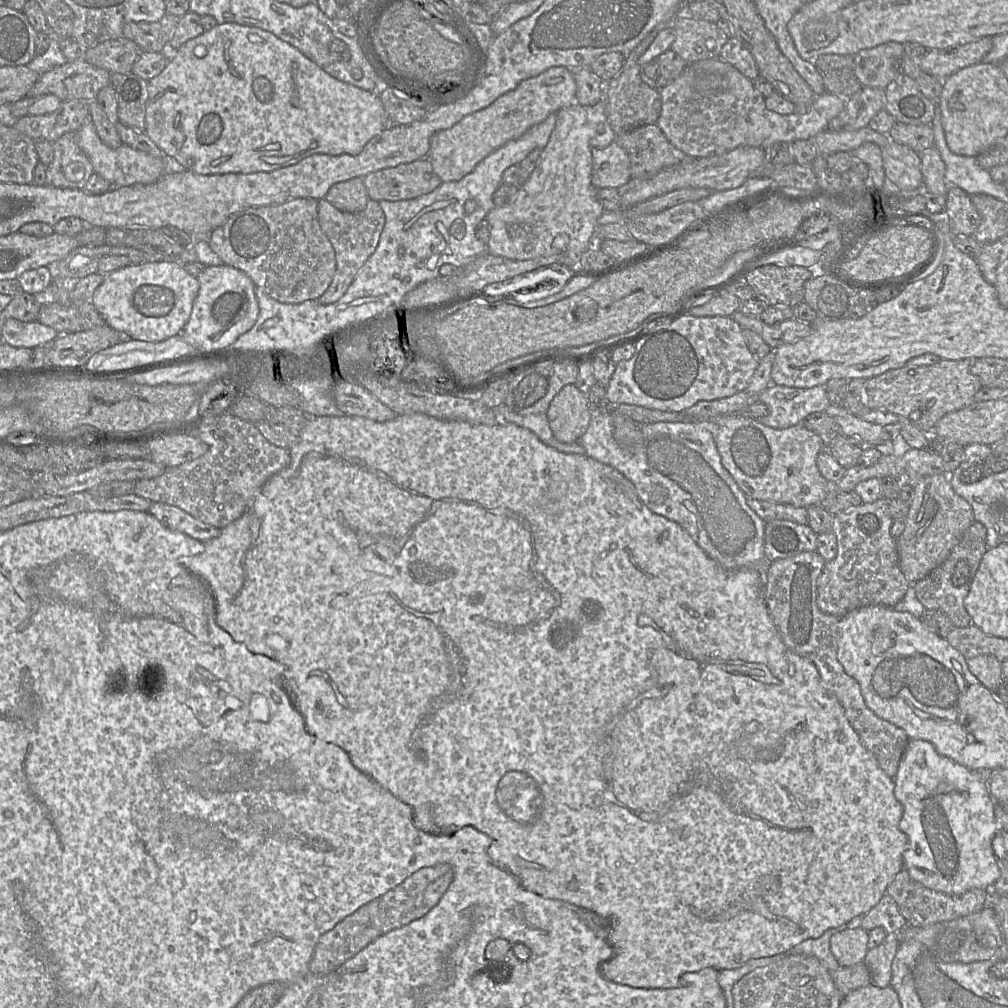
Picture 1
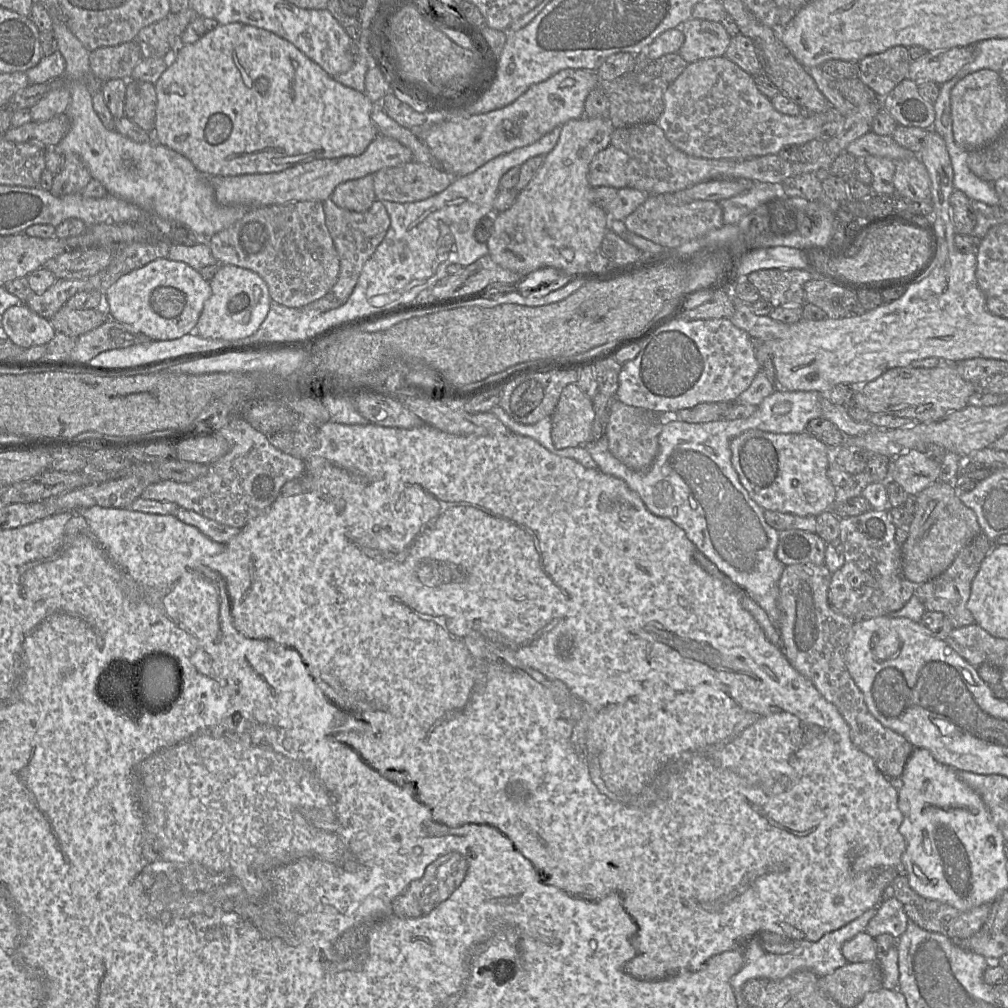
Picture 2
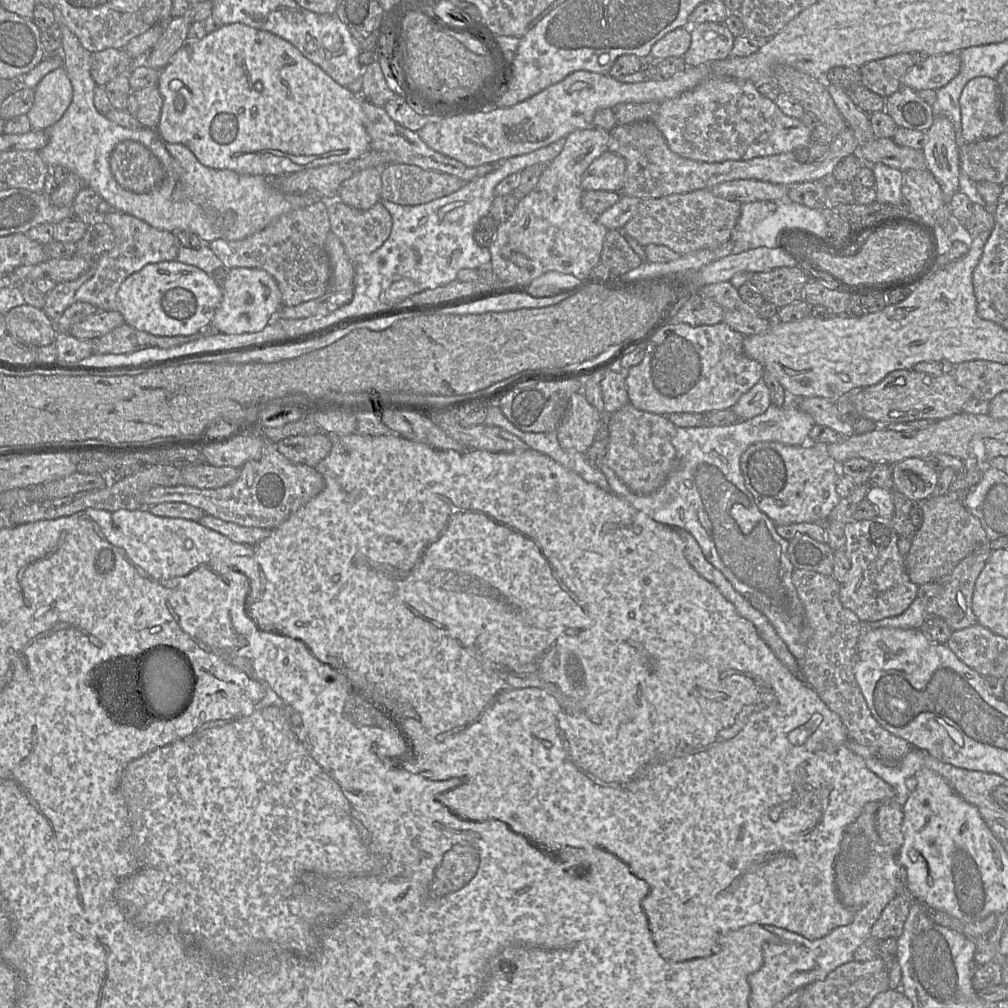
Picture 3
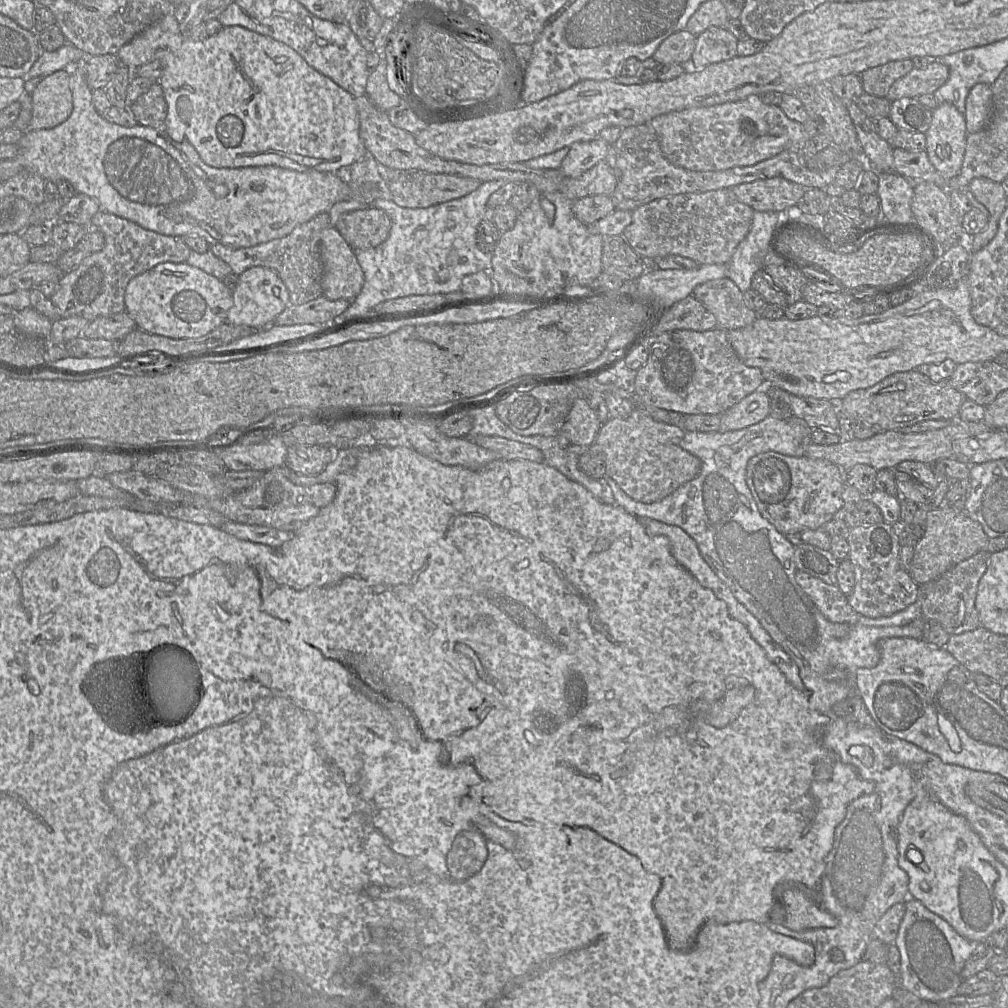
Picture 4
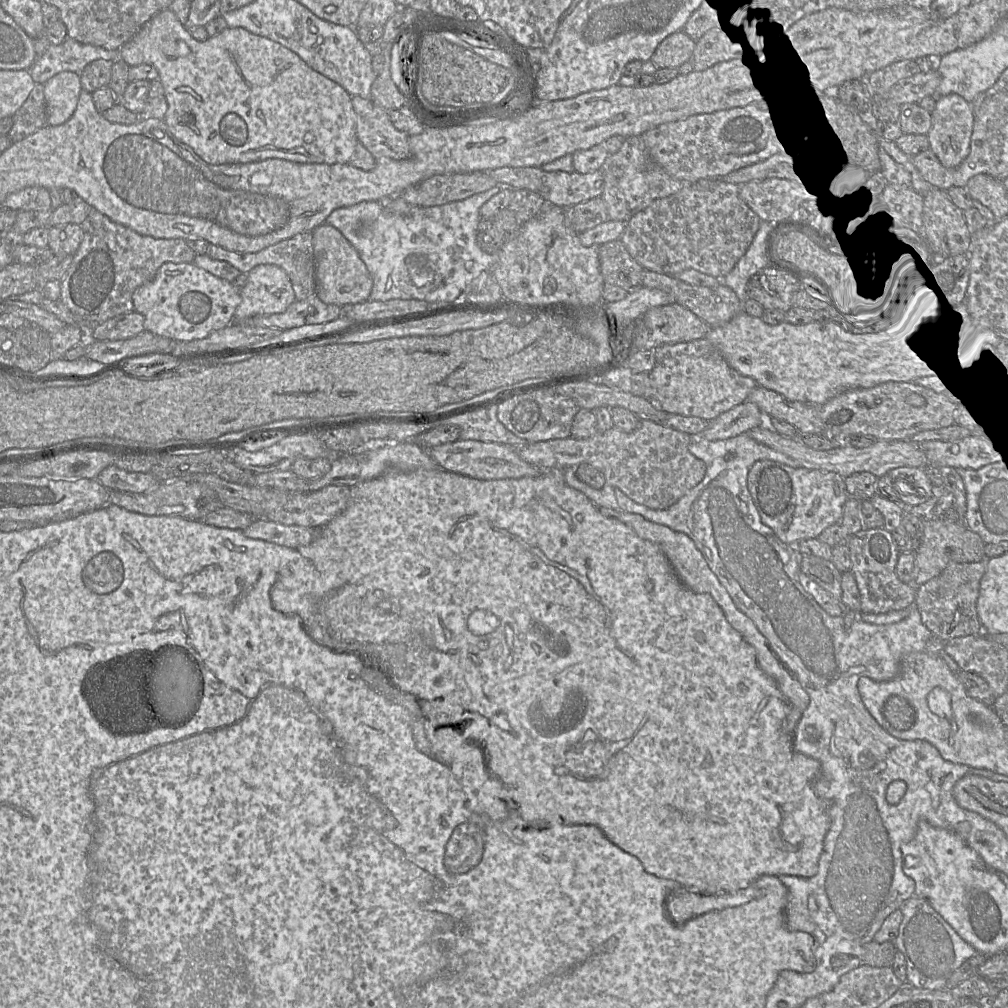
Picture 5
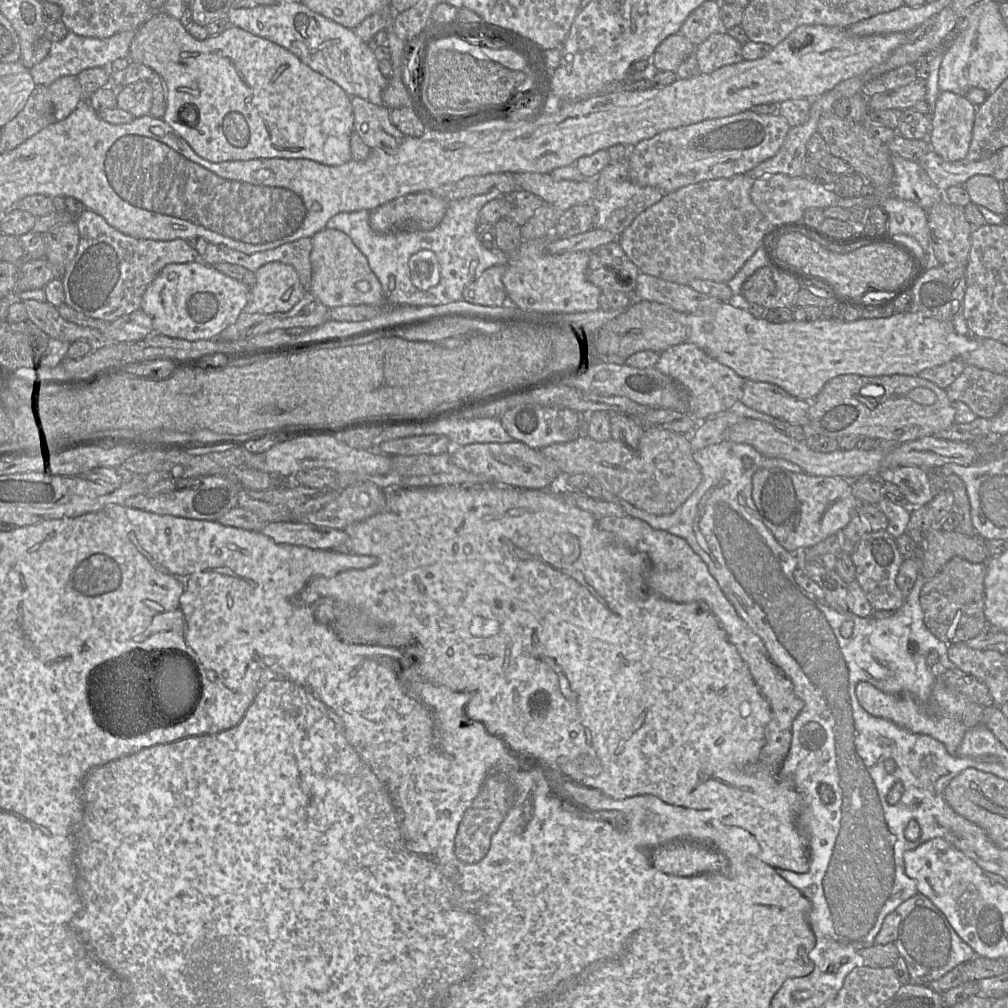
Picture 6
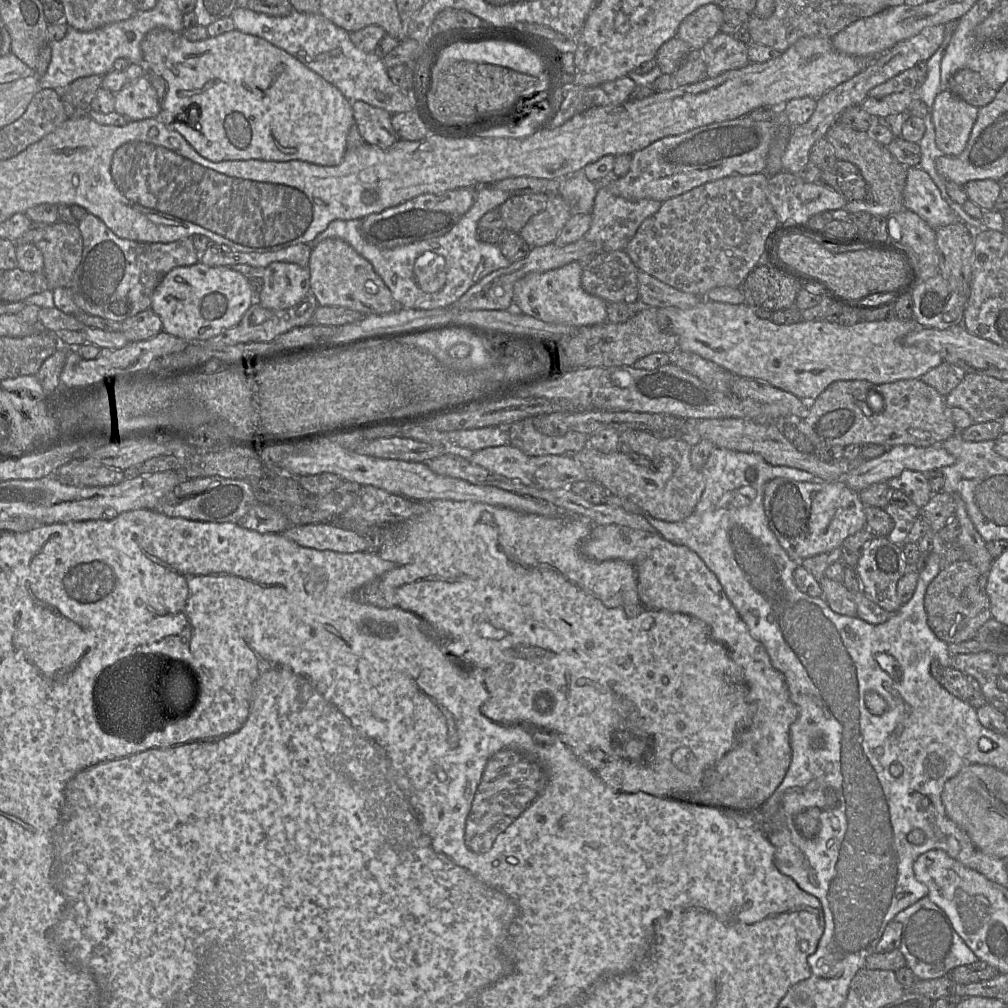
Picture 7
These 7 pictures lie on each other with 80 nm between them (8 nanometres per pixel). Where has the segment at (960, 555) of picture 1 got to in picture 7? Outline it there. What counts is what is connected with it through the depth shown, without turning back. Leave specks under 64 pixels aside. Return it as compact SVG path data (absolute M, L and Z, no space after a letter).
M967 560L955 561L940 571L926 589L924 607L933 633L948 644L975 638L978 630L991 619L990 602L979 584L979 570Z

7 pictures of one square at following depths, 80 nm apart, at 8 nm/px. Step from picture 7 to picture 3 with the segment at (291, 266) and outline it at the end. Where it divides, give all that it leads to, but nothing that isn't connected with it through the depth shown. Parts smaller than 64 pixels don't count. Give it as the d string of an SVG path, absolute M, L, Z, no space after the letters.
M232 268L221 288L222 300L211 322L214 332L243 334L261 331L275 319L282 308L282 295L276 280L262 269Z

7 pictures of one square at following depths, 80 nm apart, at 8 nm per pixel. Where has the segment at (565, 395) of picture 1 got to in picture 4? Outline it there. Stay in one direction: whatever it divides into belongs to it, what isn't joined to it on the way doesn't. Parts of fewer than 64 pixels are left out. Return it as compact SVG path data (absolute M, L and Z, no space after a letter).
M587 398L575 400L572 410L562 427L560 438L565 443L581 447L591 446L603 423L596 412L590 407Z

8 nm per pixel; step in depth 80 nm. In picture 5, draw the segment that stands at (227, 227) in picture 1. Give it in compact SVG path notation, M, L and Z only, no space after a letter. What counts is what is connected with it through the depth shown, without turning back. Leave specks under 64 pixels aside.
M303 232L268 246L261 251L241 253L230 251L223 247L210 244L208 254L211 258L227 261L236 267L241 273L248 273L255 266L260 264L273 264L282 268L288 275L297 301L304 300L316 294L315 282L315 258L313 248L313 232Z

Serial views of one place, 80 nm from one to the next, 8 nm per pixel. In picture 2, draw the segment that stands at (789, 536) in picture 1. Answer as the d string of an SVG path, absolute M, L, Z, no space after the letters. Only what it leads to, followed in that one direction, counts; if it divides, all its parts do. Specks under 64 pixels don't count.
M796 529L778 532L776 557L785 566L793 564L825 564L827 543L817 533Z

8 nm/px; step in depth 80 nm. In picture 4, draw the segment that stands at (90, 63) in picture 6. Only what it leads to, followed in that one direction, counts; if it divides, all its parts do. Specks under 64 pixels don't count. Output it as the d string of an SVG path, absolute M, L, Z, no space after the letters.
M65 43L56 51L41 51L38 60L22 78L27 81L36 77L46 77L56 71L65 69L70 63L86 62L87 55L83 51L71 43Z

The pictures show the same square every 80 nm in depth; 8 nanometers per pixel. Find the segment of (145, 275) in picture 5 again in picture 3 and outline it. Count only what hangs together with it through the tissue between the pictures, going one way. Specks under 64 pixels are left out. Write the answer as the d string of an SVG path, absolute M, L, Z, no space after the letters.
M109 210L93 221L107 223L115 234L114 247L94 258L89 270L73 281L57 283L45 294L44 313L52 321L57 321L64 311L76 302L87 302L98 311L116 311L116 294L123 281L151 263L176 260L181 247L175 234L157 229L143 220L122 212Z

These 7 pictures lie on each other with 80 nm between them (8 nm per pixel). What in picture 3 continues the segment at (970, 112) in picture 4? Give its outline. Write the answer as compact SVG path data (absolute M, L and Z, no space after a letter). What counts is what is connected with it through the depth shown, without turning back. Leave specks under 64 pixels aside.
M981 76L968 81L959 104L965 143L985 140L1002 132L1001 99L996 78Z

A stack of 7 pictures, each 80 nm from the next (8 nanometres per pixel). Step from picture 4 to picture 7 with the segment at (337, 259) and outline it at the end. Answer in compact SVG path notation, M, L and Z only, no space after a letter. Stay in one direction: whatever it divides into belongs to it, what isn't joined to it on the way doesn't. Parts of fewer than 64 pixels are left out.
M327 238L316 244L311 251L310 292L320 306L342 306L363 314L388 314L404 307L397 302L372 264L350 244L338 238Z

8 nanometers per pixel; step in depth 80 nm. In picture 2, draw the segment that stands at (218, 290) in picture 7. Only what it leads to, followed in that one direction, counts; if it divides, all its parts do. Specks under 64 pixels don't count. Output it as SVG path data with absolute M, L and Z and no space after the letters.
M159 258L121 276L102 295L101 312L156 341L174 340L193 333L211 286L191 266L182 261Z

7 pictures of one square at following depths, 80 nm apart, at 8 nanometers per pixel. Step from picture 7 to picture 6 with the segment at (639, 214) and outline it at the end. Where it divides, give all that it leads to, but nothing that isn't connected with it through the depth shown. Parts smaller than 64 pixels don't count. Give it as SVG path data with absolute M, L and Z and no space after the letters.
M628 159L609 163L596 177L596 191L592 199L596 209L595 227L620 236L641 212L659 202L665 194L658 188L632 182L629 178Z

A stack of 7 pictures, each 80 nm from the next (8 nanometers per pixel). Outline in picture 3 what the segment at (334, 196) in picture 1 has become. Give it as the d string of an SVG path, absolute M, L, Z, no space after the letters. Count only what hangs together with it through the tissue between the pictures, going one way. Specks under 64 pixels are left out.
M381 168L361 170L343 181L336 198L359 210L367 210L380 202L382 191Z

